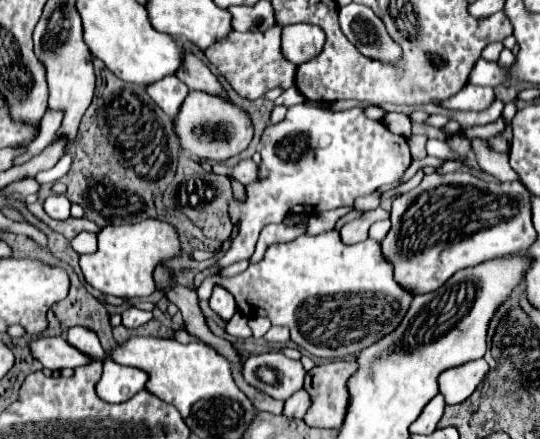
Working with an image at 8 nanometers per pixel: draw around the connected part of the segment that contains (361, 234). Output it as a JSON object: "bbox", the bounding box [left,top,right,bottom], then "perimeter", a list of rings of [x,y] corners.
{"bbox":[341,208,389,244],"perimeter":[[[375,208],[371,212],[367,212],[363,218],[359,220],[353,220],[353,222],[347,222],[343,228],[341,228],[341,240],[345,244],[357,244],[357,242],[363,242],[367,240],[367,232],[369,232],[369,226],[377,220],[387,220],[389,218],[389,212],[383,210],[383,208]]]}

